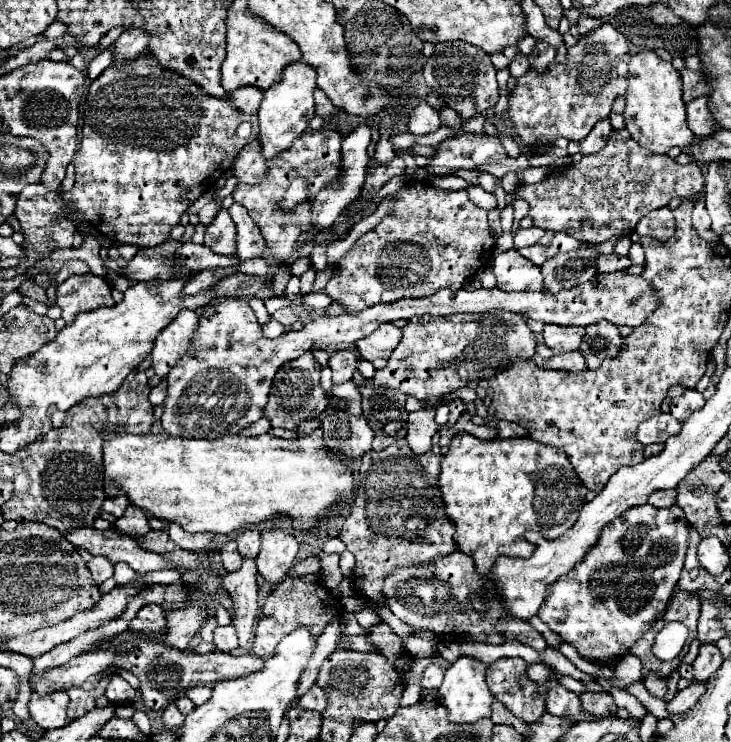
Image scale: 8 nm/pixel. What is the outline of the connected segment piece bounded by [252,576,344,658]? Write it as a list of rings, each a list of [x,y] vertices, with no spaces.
[[[286,578],[284,582],[280,582],[276,586],[274,592],[270,592],[264,608],[262,608],[262,618],[258,622],[258,636],[252,644],[252,650],[256,656],[260,658],[270,658],[276,650],[276,642],[280,642],[280,638],[284,638],[286,634],[290,634],[292,630],[300,628],[300,626],[308,626],[308,630],[312,630],[312,636],[320,636],[324,632],[324,628],[336,620],[342,618],[344,610],[342,610],[342,602],[340,598],[328,590],[322,582],[306,582],[306,580],[298,580],[298,578]]]

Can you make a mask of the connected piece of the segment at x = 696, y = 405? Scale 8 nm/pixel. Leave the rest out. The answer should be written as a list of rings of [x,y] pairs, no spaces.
[[[686,390],[684,396],[674,398],[670,404],[670,414],[678,420],[684,422],[684,418],[688,418],[688,414],[700,410],[700,406],[704,406],[704,398],[698,390]]]

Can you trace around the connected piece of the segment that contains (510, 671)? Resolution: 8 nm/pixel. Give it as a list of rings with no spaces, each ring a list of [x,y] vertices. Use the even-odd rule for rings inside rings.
[[[500,658],[488,666],[486,684],[496,700],[500,700],[516,718],[534,724],[546,712],[546,702],[538,692],[538,684],[526,672],[522,658]]]

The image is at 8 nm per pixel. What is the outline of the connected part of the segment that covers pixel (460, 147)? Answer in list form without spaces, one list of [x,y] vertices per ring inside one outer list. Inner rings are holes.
[[[462,134],[438,146],[438,154],[430,158],[428,172],[432,176],[444,176],[458,168],[474,170],[484,162],[498,162],[502,158],[506,158],[506,152],[498,138]]]

